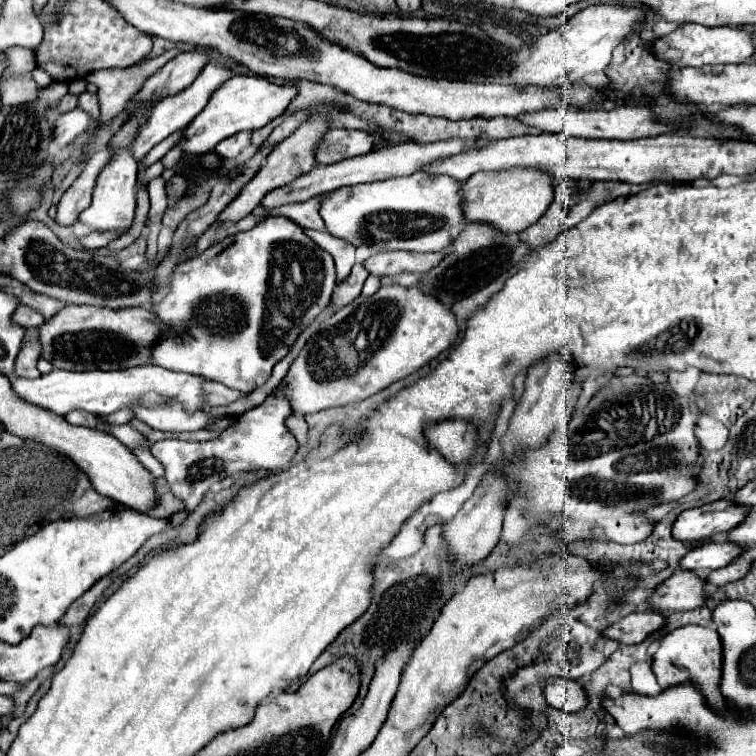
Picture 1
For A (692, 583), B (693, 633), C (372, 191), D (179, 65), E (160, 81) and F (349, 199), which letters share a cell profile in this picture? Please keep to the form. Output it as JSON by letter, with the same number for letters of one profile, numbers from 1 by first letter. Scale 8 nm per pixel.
{"A":1,"B":2,"C":3,"D":4,"E":4,"F":3}

